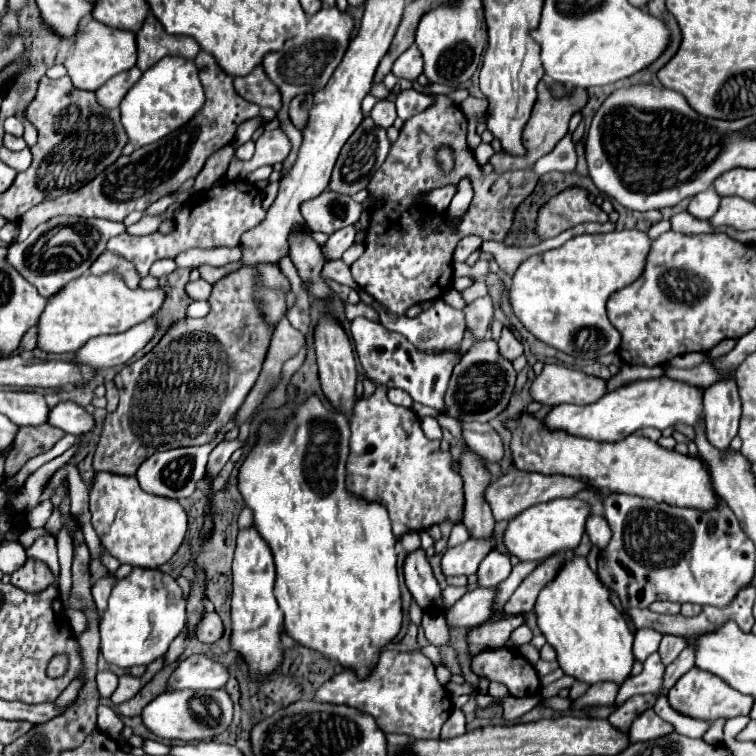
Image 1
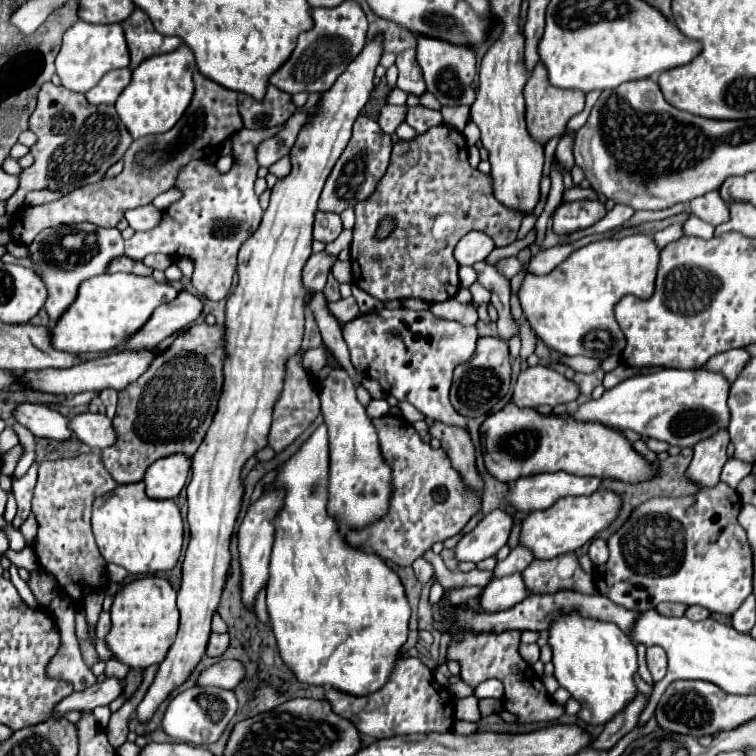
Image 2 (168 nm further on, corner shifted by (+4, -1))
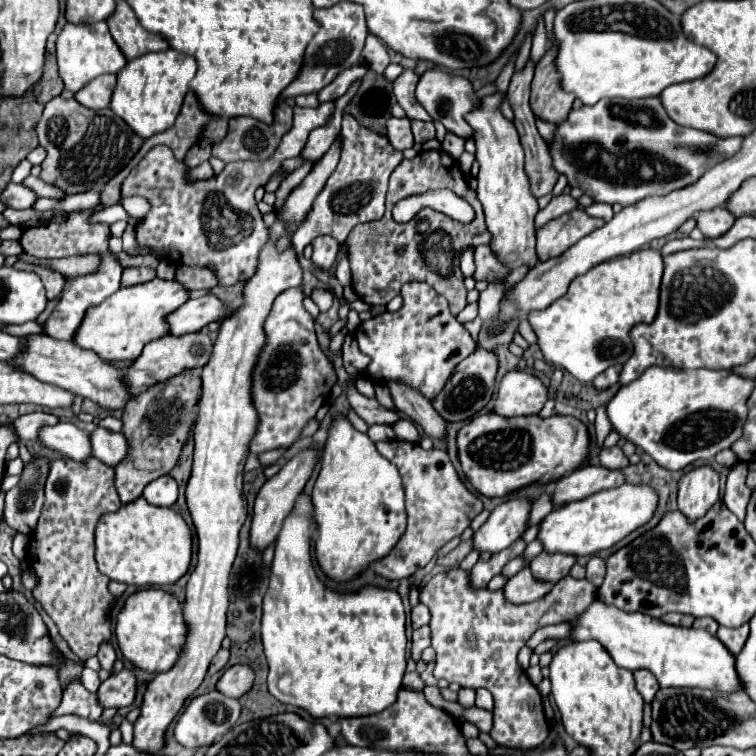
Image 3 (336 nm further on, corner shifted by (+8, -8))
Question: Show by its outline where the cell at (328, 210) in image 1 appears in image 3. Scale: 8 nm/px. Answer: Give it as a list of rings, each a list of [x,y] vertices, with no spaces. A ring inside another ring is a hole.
[[[318,236],[316,240],[312,240],[312,248],[314,248],[314,254],[312,254],[312,260],[322,266],[322,268],[330,268],[334,258],[336,258],[336,252],[338,252],[338,242],[332,240],[332,236]]]

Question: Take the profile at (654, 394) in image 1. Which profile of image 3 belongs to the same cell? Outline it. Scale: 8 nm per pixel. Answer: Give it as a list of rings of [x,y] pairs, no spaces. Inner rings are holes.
[[[652,366],[640,380],[622,386],[616,396],[608,402],[606,414],[614,430],[650,454],[660,466],[668,470],[680,470],[696,460],[712,460],[720,450],[730,448],[742,434],[746,422],[746,400],[754,388],[754,380],[740,378],[728,370],[676,370]]]

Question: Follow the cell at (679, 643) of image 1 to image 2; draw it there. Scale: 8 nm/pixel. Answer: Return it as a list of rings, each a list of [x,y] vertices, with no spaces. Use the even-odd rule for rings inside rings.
[[[652,647],[652,649],[646,649],[646,665],[652,673],[652,679],[654,683],[658,683],[662,677],[664,677],[664,669],[666,669],[666,657],[664,657],[664,651],[660,647]]]

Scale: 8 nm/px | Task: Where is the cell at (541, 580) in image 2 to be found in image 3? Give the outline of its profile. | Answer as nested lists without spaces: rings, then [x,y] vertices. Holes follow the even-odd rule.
[[[542,552],[530,562],[530,570],[536,576],[536,580],[558,584],[564,576],[568,576],[574,562],[576,562],[576,556],[570,556],[570,554],[546,554],[546,552]]]

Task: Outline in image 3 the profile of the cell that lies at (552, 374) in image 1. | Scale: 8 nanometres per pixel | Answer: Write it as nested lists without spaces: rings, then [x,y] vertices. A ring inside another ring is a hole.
[[[508,372],[500,386],[498,398],[494,404],[494,412],[506,418],[512,416],[530,416],[538,414],[548,400],[546,386],[534,374],[526,372]]]

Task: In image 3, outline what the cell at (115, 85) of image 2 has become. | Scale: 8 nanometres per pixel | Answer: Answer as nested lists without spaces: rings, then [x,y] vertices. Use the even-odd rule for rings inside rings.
[[[104,74],[104,76],[94,78],[92,82],[88,82],[82,90],[78,90],[74,94],[74,98],[90,110],[104,110],[110,106],[110,98],[112,98],[114,88],[116,88],[116,76]]]

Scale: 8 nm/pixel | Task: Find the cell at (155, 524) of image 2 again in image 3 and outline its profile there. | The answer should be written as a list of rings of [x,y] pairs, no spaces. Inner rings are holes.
[[[140,496],[116,512],[100,516],[96,524],[96,562],[110,580],[136,586],[164,586],[182,578],[192,560],[190,528],[178,512],[152,506]]]

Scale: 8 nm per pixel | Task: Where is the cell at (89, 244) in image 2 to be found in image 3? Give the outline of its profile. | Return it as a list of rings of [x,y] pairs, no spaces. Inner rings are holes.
[[[104,252],[104,254],[100,254],[100,268],[96,272],[66,278],[62,298],[58,300],[50,318],[44,322],[44,334],[58,338],[58,340],[72,340],[78,324],[84,318],[86,308],[92,304],[100,304],[102,300],[106,300],[110,294],[114,294],[120,288],[120,274],[122,274],[122,266],[120,266],[118,258],[112,252]]]

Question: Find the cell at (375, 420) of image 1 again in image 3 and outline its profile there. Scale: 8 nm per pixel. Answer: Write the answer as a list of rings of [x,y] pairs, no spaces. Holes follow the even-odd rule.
[[[404,440],[376,442],[376,448],[400,470],[402,484],[406,490],[408,526],[404,530],[404,536],[400,536],[396,548],[388,552],[384,560],[372,562],[370,568],[390,580],[410,578],[416,570],[424,568],[446,542],[460,536],[470,526],[472,518],[482,512],[484,506],[478,496],[468,492],[458,472],[454,470],[446,450],[424,450],[420,448],[420,444]]]

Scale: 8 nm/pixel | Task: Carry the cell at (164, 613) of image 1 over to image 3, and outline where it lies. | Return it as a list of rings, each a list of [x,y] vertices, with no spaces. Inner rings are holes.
[[[144,588],[140,592],[134,592],[116,616],[114,634],[122,656],[130,660],[136,668],[156,674],[164,672],[174,666],[184,644],[186,626],[182,618],[182,606],[172,594],[160,588]]]

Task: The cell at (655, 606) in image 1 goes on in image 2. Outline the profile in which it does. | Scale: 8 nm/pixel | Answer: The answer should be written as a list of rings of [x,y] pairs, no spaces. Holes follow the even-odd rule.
[[[660,603],[660,605],[656,607],[656,611],[658,611],[660,615],[666,615],[666,617],[682,617],[686,609],[688,609],[688,607],[682,605],[682,603]]]

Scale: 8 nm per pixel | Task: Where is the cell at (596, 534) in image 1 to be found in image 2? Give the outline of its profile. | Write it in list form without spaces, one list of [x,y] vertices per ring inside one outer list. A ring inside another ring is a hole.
[[[594,539],[592,545],[590,545],[588,555],[590,555],[590,559],[592,559],[594,565],[604,565],[608,561],[608,545],[606,545],[606,541]]]

